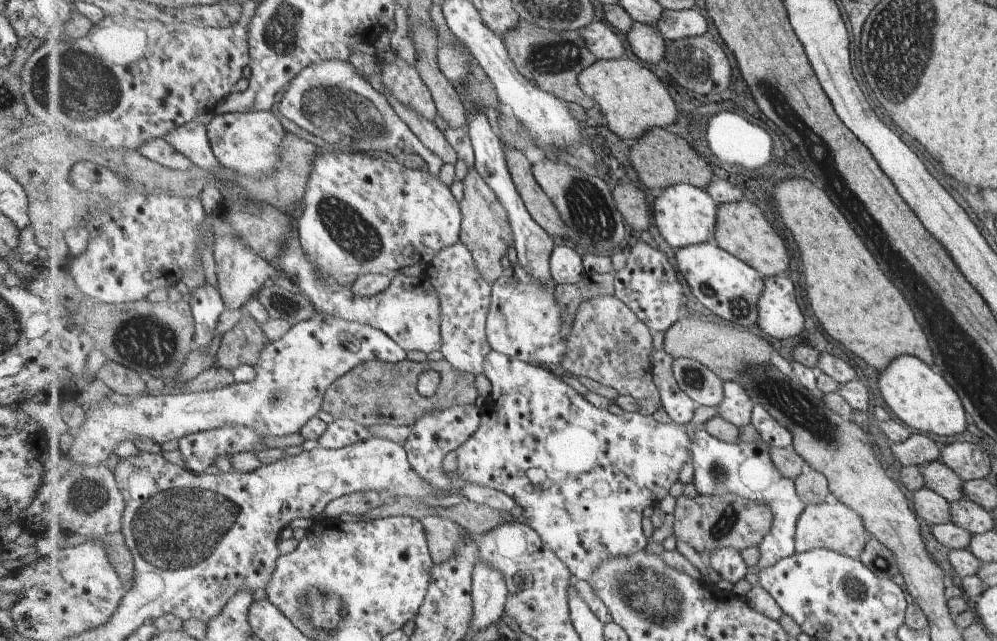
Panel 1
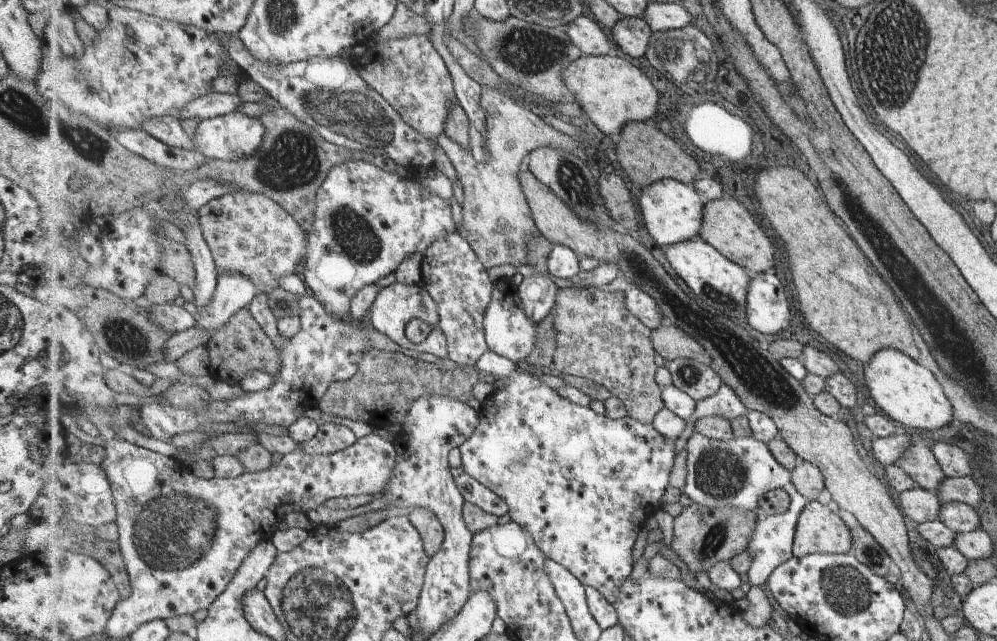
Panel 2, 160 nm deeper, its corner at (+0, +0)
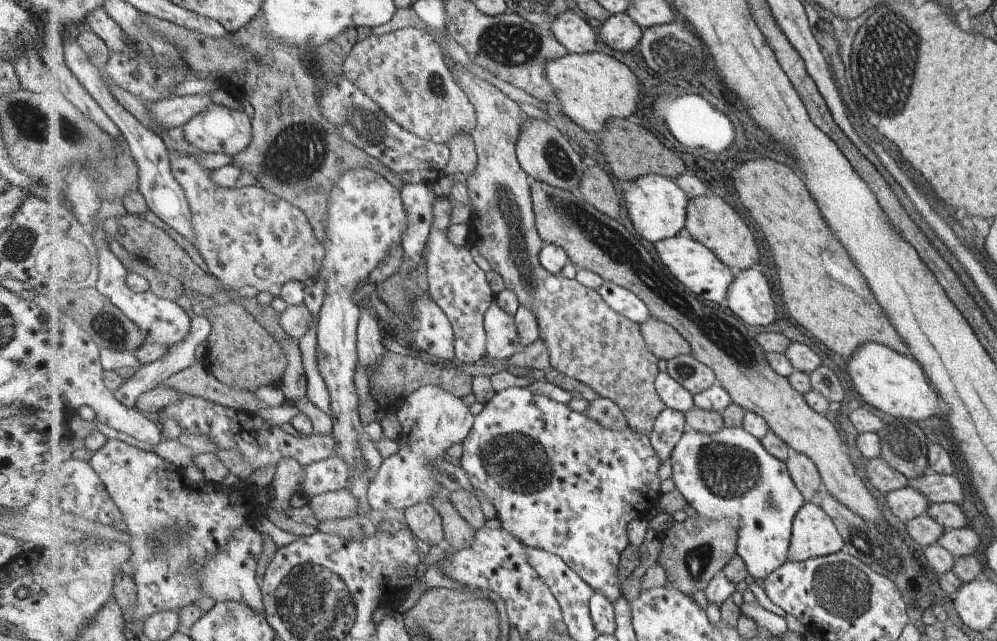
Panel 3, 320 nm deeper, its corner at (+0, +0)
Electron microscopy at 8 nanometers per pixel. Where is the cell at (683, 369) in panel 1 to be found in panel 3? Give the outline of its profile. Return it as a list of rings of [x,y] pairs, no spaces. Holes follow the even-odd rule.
[[[692,355],[668,360],[667,372],[694,396],[717,384],[715,371]]]

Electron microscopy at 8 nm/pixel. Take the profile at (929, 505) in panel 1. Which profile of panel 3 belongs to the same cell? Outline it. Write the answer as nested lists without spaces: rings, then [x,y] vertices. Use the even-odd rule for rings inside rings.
[[[905,486],[887,493],[885,499],[891,513],[901,522],[925,515],[928,508],[928,500],[915,489]]]

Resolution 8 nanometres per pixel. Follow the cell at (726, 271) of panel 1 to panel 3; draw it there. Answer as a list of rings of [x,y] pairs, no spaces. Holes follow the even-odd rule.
[[[686,228],[674,237],[657,241],[654,248],[666,268],[679,282],[684,282],[689,290],[693,290],[711,304],[725,305],[728,308],[728,292],[735,278],[733,272],[709,247],[694,239]]]

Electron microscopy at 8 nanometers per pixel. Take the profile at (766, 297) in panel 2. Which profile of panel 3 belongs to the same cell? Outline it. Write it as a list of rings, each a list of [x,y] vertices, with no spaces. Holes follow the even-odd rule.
[[[759,264],[742,270],[732,280],[728,308],[751,326],[767,326],[777,318],[777,304],[769,278]]]

